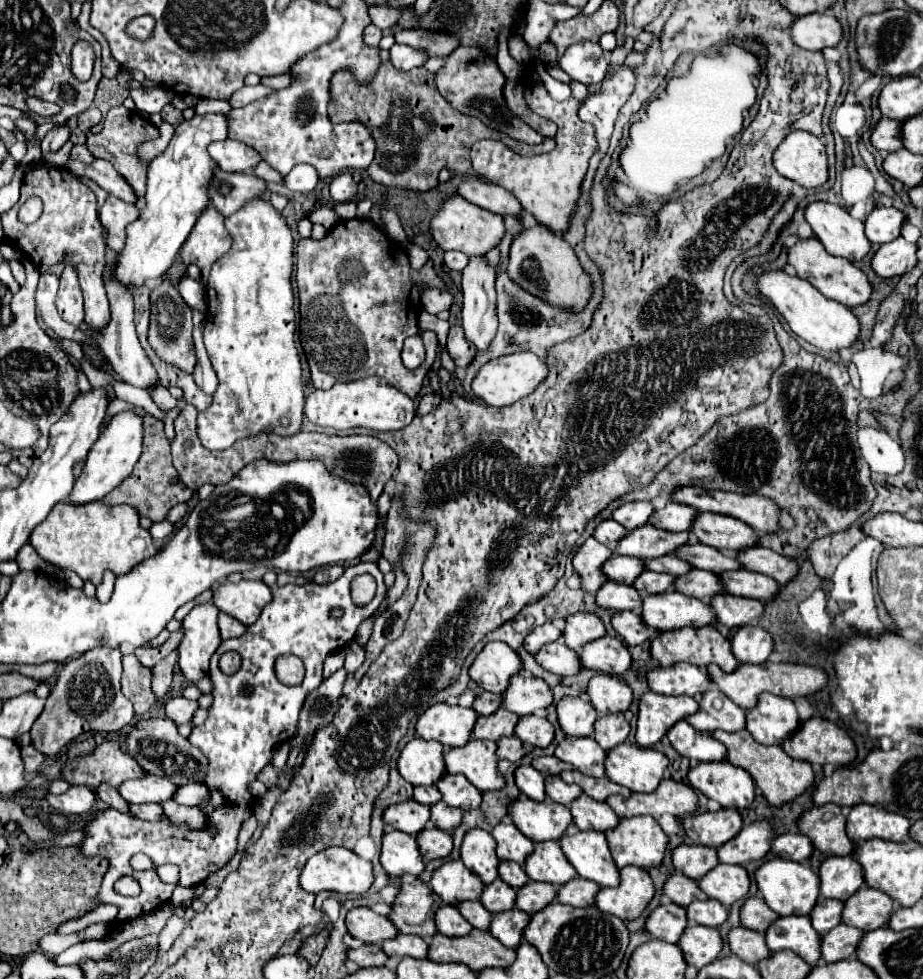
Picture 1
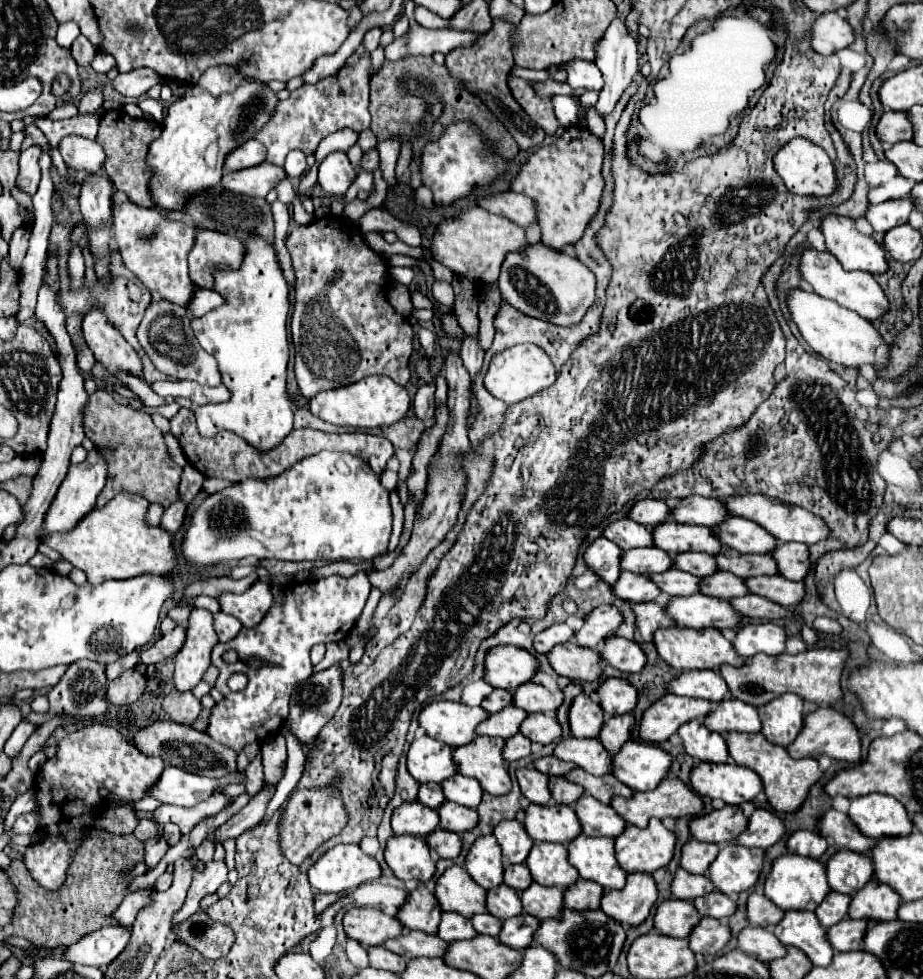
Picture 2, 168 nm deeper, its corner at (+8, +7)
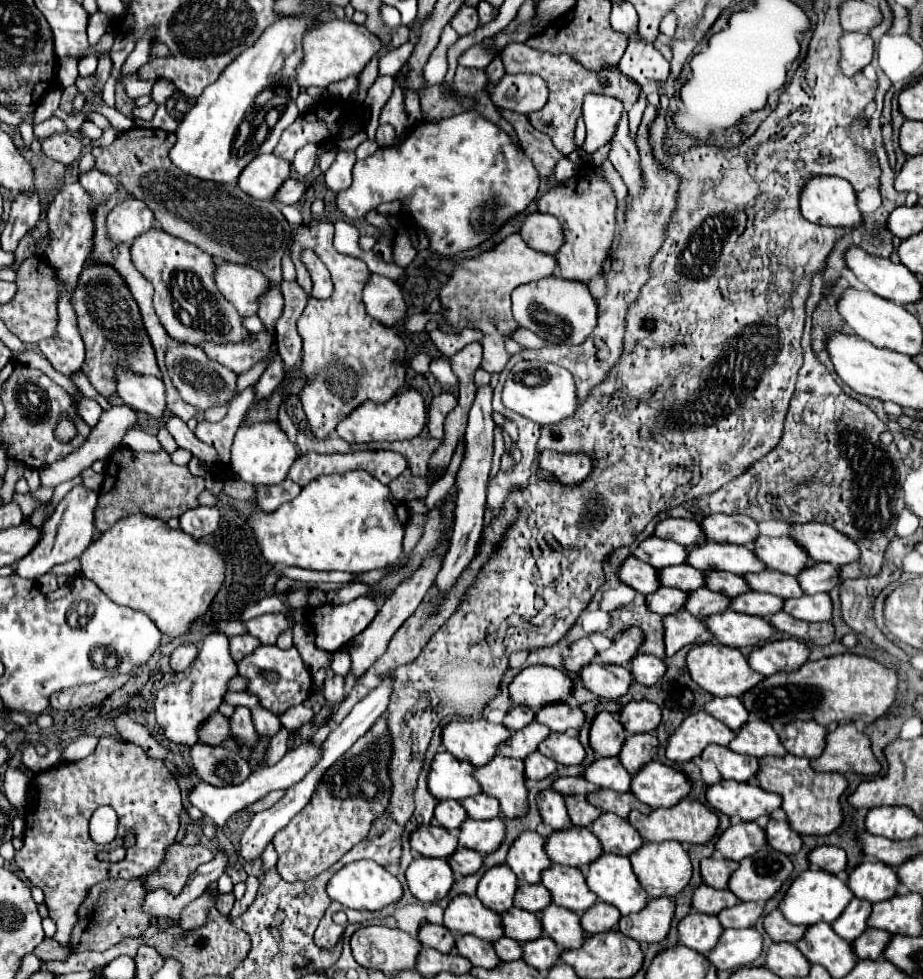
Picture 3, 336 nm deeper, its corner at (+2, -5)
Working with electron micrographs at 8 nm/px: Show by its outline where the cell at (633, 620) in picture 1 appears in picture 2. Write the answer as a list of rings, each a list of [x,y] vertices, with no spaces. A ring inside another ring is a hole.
[[[657,602],[633,604],[633,612],[637,614],[637,636],[641,636],[643,642],[653,642],[655,630],[675,626],[675,620],[665,612],[665,606]]]

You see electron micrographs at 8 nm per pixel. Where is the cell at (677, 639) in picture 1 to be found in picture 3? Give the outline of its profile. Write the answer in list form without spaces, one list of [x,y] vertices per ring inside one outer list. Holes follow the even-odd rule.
[[[707,642],[707,644],[691,648],[685,662],[687,662],[687,670],[691,674],[691,680],[697,682],[705,692],[709,692],[713,696],[721,696],[721,698],[723,696],[741,696],[743,692],[751,690],[757,682],[763,680],[763,674],[749,668],[747,658],[741,654],[739,648],[731,648],[731,646],[723,646],[723,644],[715,644],[715,642]]]

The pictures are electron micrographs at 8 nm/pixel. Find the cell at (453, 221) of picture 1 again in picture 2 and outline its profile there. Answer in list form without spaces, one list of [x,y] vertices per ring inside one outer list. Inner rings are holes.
[[[471,208],[463,212],[457,220],[445,220],[433,236],[431,256],[455,274],[467,276],[477,284],[477,288],[495,284],[501,272],[501,264],[509,252],[523,252],[529,246],[525,230],[505,216],[491,214],[483,208]]]

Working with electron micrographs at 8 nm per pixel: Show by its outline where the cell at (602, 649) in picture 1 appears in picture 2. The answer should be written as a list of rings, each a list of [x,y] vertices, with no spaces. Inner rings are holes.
[[[619,636],[609,638],[609,644],[605,644],[601,650],[601,656],[613,668],[627,672],[627,674],[637,674],[647,664],[647,656],[641,650],[641,646],[633,640],[619,638]]]

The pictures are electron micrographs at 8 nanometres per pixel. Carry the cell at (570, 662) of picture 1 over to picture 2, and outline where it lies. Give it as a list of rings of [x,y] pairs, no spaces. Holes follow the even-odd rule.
[[[573,642],[557,646],[557,650],[549,654],[549,662],[559,676],[567,676],[575,682],[593,682],[603,676],[601,654],[591,648],[581,648]]]

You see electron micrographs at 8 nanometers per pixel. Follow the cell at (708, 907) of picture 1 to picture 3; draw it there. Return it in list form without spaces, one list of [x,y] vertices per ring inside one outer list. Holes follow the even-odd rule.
[[[739,902],[723,912],[719,912],[719,922],[725,928],[751,928],[763,914],[761,902]]]

